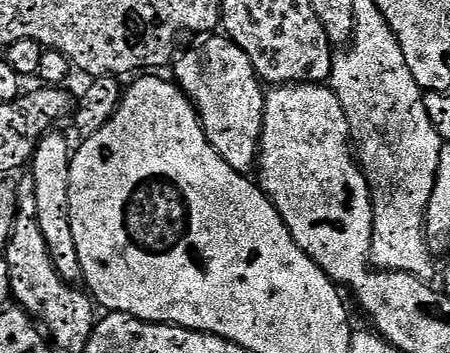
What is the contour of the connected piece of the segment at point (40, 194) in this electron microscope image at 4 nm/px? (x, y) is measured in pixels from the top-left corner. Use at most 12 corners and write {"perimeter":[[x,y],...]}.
{"perimeter":[[42,137],[31,176],[39,231],[68,285],[84,282],[71,231],[68,139]]}

